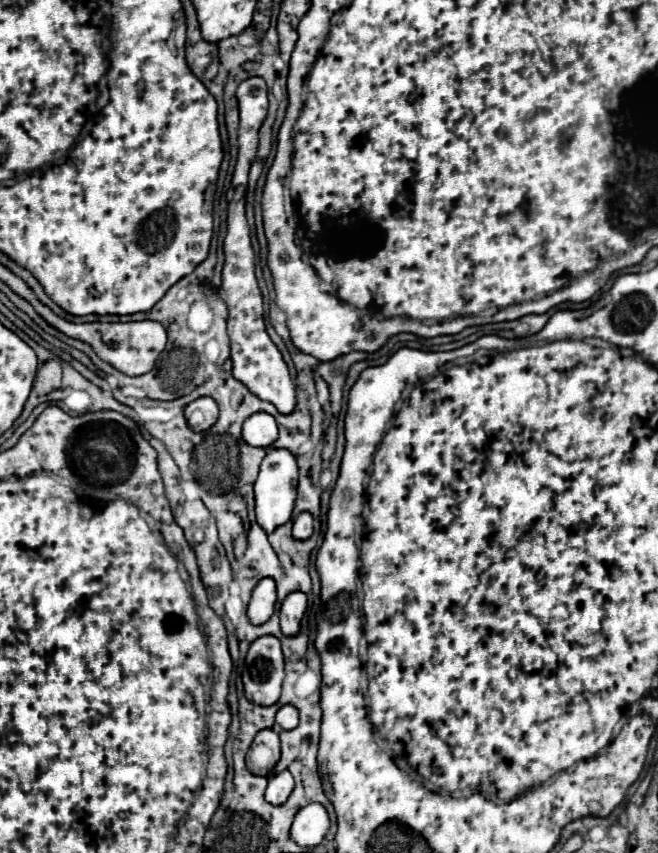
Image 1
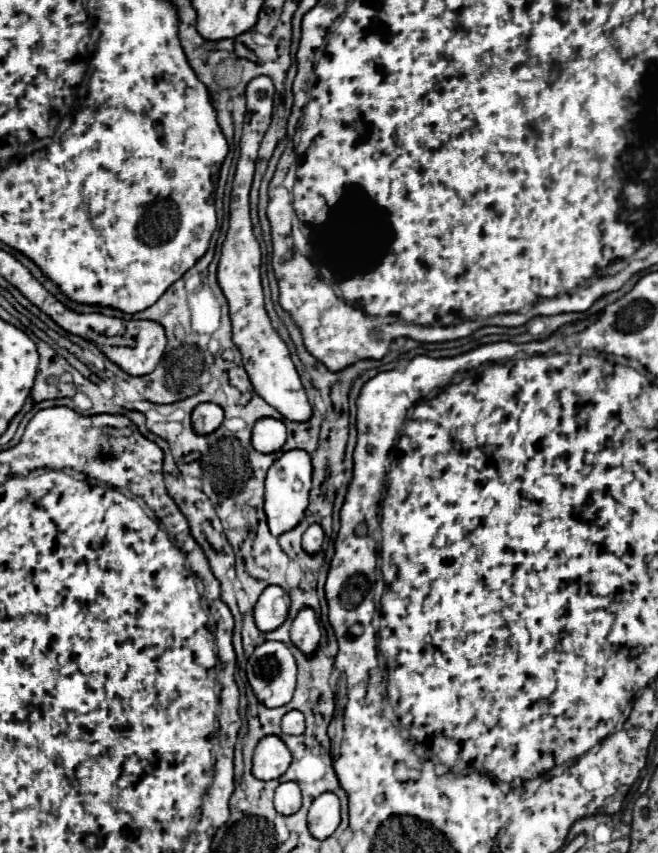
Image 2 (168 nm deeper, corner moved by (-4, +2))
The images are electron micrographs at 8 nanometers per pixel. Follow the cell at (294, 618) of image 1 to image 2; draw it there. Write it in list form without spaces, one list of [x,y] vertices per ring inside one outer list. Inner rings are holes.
[[[302,608],[298,612],[298,616],[292,622],[290,636],[294,646],[298,646],[298,650],[302,650],[304,654],[314,654],[320,642],[320,628],[312,608]]]

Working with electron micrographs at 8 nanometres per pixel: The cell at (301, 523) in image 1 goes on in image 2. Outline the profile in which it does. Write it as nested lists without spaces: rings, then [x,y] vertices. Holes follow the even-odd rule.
[[[312,524],[302,536],[302,548],[308,554],[318,554],[322,548],[322,542],[324,542],[324,530],[318,524]]]

